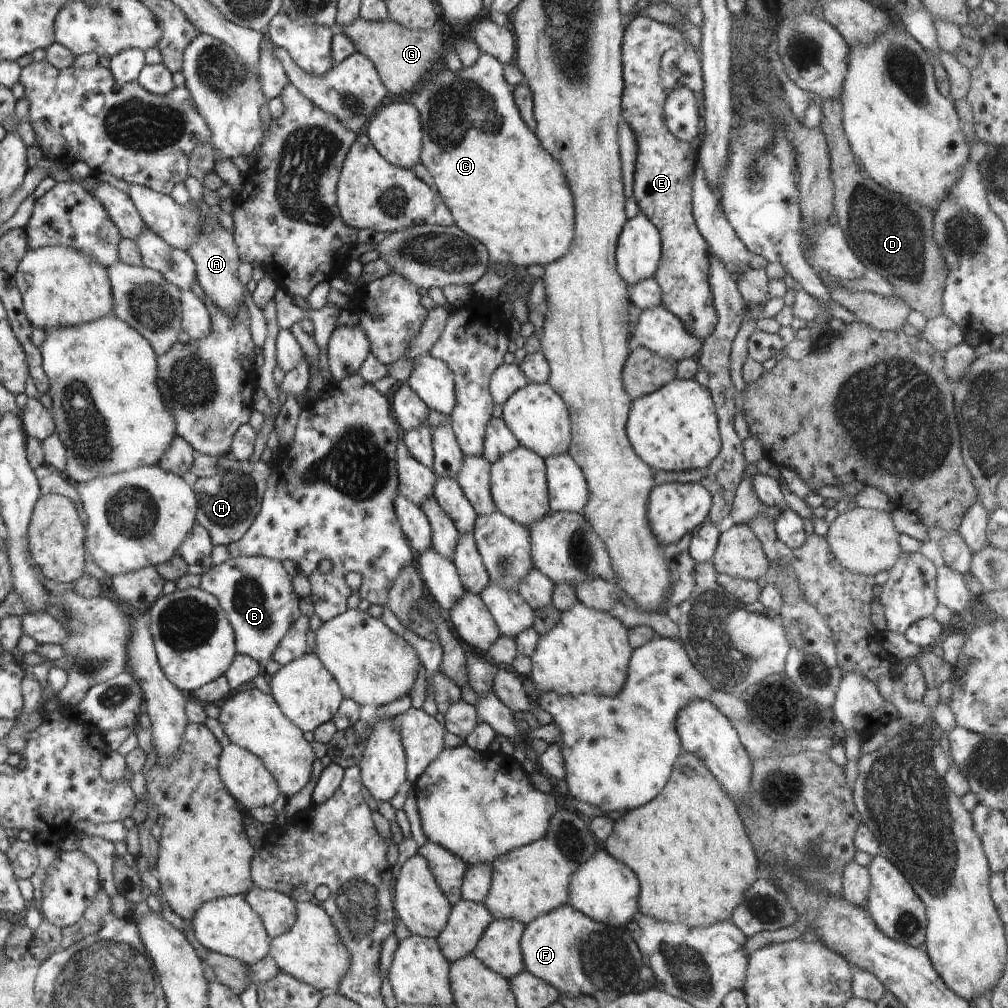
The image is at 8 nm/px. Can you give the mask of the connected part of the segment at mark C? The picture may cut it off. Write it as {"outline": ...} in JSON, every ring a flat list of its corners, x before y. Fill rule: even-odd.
{"outline":[[480,50,476,63,470,68,463,67,458,72,452,72,446,64,442,64,439,61,436,62,432,70,426,72,422,82,407,97,420,113,422,132,424,132,420,161,434,178,434,189,438,194,438,199,442,200,452,213,455,225,462,232,472,236,474,240,478,240,486,247,492,265,524,266,527,269,531,265,541,264,546,266,546,264,552,264,556,260,560,260,568,252,570,243,574,240,575,210,572,192,560,162,554,160,554,157,550,156,550,153,540,144,535,131,531,131,524,124,516,102,514,102,513,90,514,87,506,84,506,80,504,80,503,64,496,60,492,54]]}

